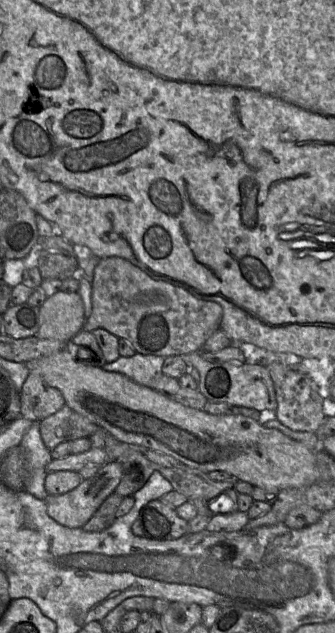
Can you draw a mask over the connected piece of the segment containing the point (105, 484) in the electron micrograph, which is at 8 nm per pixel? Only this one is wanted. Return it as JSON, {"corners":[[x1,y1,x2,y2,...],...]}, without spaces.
{"corners":[[107,462,73,490,61,495,48,495,44,500,48,515,65,527,82,528,104,500,114,493,122,475,120,463]]}

